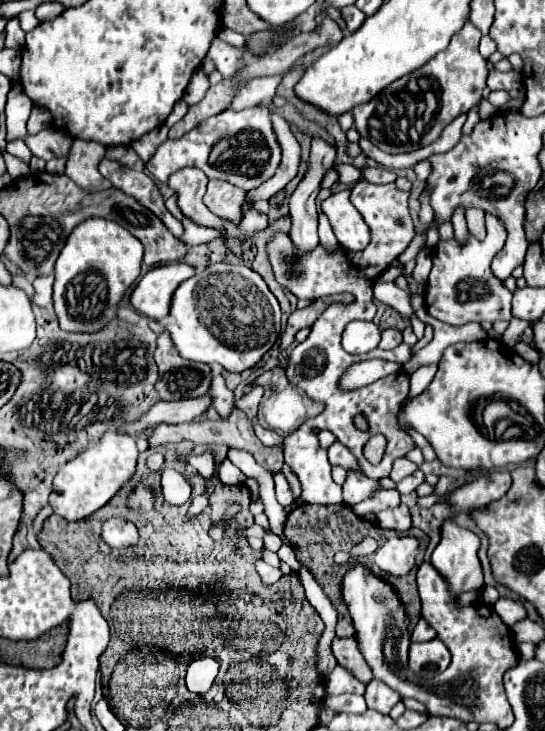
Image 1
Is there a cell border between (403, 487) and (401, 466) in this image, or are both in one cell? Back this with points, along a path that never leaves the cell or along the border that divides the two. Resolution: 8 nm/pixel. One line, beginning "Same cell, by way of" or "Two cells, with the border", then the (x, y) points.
Two cells, with the border (397, 484), (400, 483), (402, 479), (405, 479), (408, 475), (412, 475), (414, 471), (417, 471), (419, 469)

